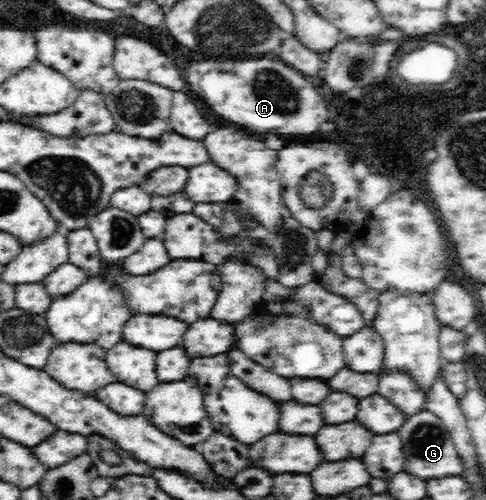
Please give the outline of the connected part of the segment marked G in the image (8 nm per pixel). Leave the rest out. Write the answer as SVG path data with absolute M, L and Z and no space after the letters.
M425 409L408 417L406 424L400 427L397 433L402 439L405 452L404 471L415 474L426 481L444 476L456 476L464 471L469 471L461 453L457 451L457 445L454 444L448 429L442 420L432 412Z

